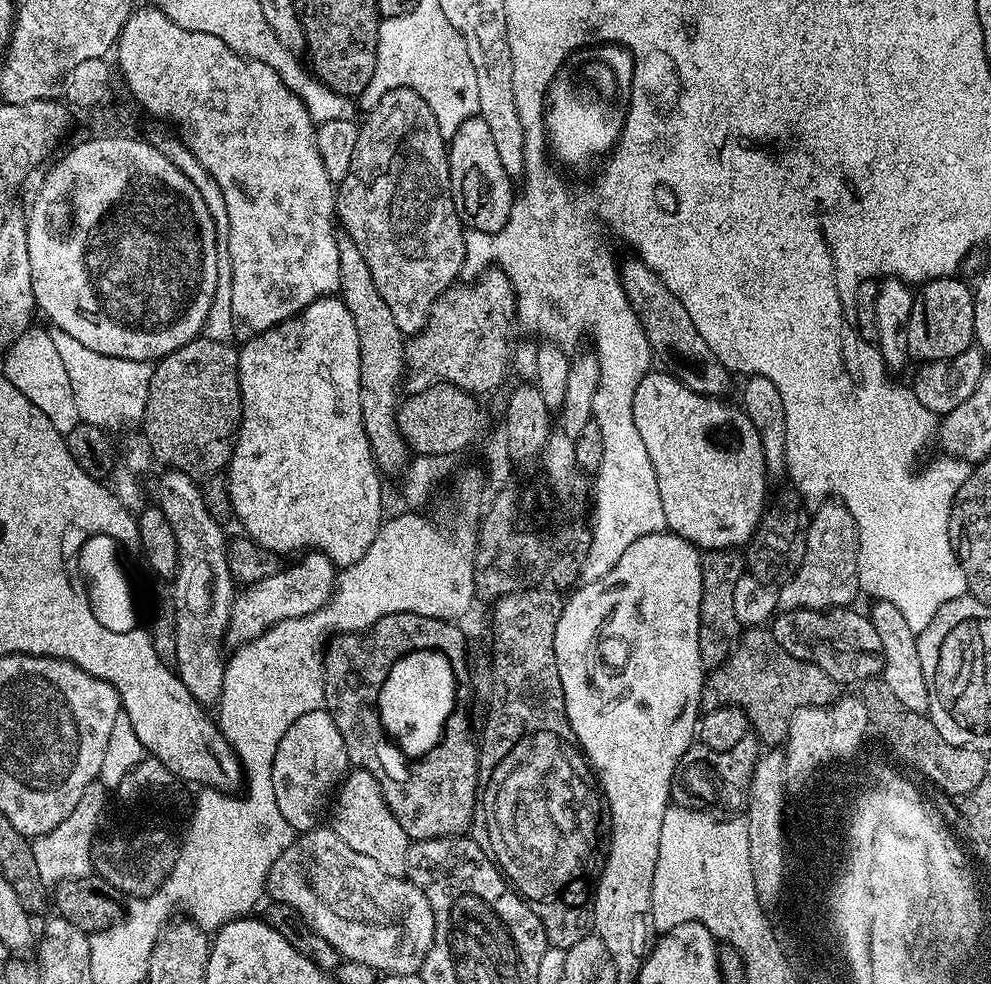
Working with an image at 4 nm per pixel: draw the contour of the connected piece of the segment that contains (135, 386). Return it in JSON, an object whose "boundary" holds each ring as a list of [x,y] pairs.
{"boundary":[[[48,328],[51,341],[62,357],[66,374],[70,377],[70,390],[74,390],[74,403],[85,424],[93,424],[105,430],[124,428],[127,424],[139,425],[146,410],[146,394],[150,394],[150,378],[153,365],[146,360],[130,358],[110,358],[82,346],[75,338],[70,338],[62,329]]]}

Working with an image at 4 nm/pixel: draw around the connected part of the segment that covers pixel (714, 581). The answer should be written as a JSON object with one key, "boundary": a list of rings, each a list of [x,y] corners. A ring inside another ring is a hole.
{"boundary":[[[709,548],[701,555],[700,565],[702,598],[698,622],[698,650],[705,669],[711,670],[717,668],[728,656],[730,642],[735,641],[738,636],[738,625],[734,614],[734,582],[738,582],[738,578],[745,575],[746,560],[735,548]]]}

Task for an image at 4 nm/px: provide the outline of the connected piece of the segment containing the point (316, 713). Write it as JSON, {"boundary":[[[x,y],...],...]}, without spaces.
{"boundary":[[[324,708],[314,710],[310,714],[302,714],[302,718],[295,720],[290,730],[282,734],[272,767],[274,798],[278,802],[278,810],[282,810],[282,818],[290,822],[293,833],[310,832],[323,821],[320,820],[323,816],[325,819],[326,809],[338,785],[349,771],[350,765],[342,734],[338,734],[334,718],[330,718]]]}

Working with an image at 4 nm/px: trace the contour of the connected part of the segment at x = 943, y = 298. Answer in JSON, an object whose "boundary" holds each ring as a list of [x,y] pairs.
{"boundary":[[[955,275],[928,280],[915,289],[910,310],[910,326],[906,330],[908,354],[913,361],[945,360],[962,354],[962,350],[973,347],[974,330],[973,289]]]}

